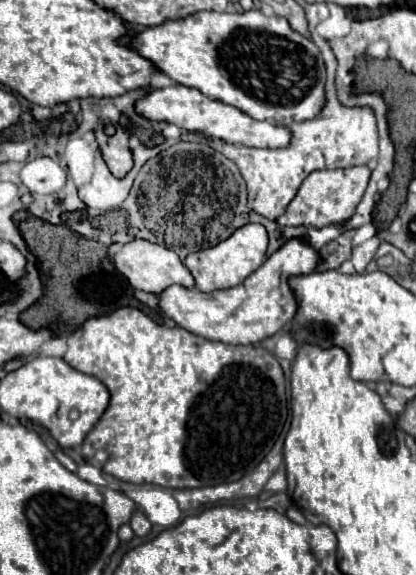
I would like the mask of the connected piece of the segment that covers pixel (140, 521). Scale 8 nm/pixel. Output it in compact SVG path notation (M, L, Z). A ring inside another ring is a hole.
M134 511L132 519L130 519L130 527L132 527L132 531L134 531L138 537L144 537L144 535L150 533L152 523L146 519L146 515L144 515L142 511Z

